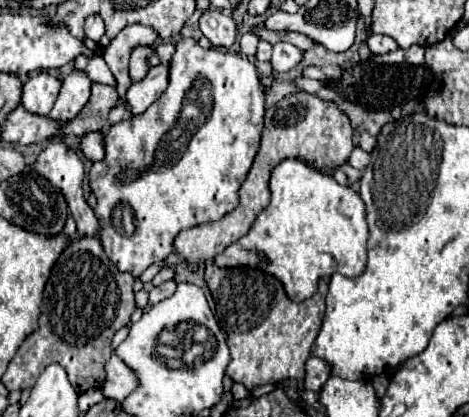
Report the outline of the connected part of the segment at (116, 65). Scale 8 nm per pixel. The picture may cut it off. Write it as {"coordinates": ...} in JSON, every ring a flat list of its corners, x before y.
{"coordinates":[[132,24,120,30,120,34,104,50,104,60,116,78,116,92,120,94,120,98,124,98,128,86,132,84,128,76,128,58,132,50,138,46,152,46,158,38,160,36,150,26]]}

